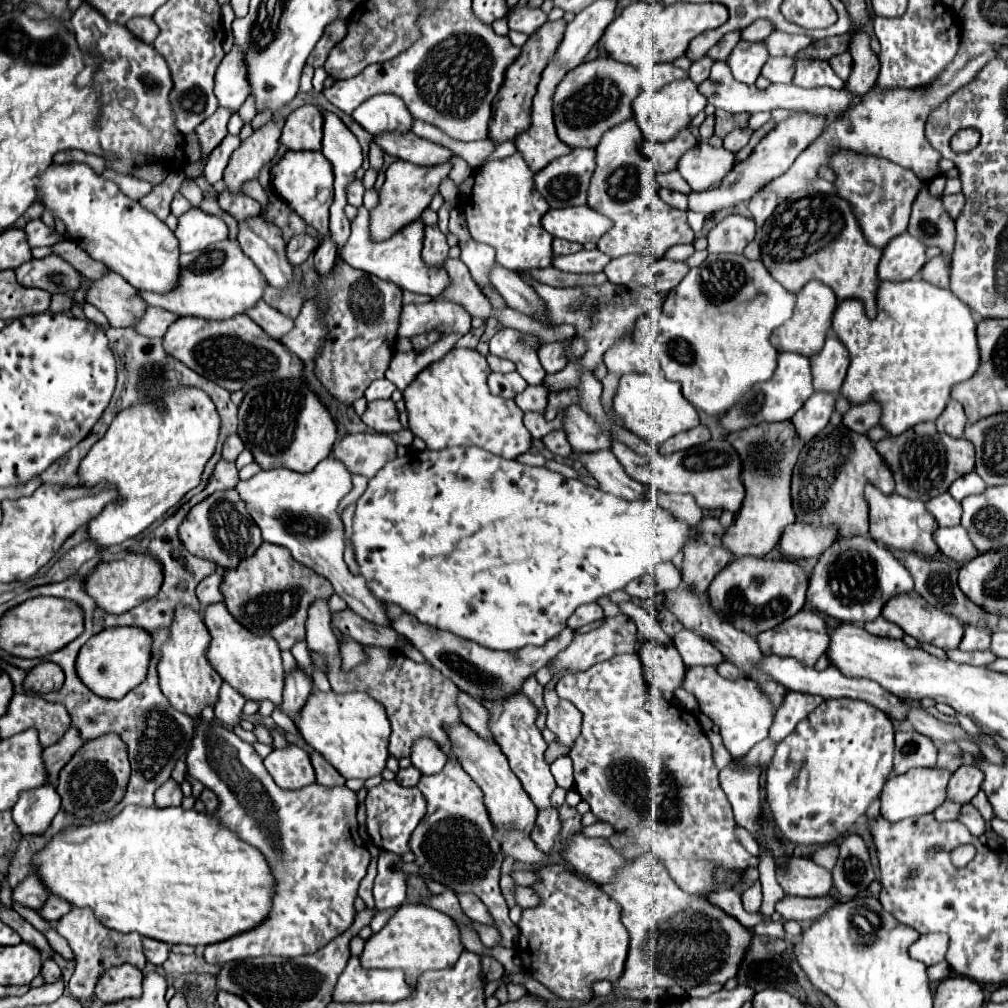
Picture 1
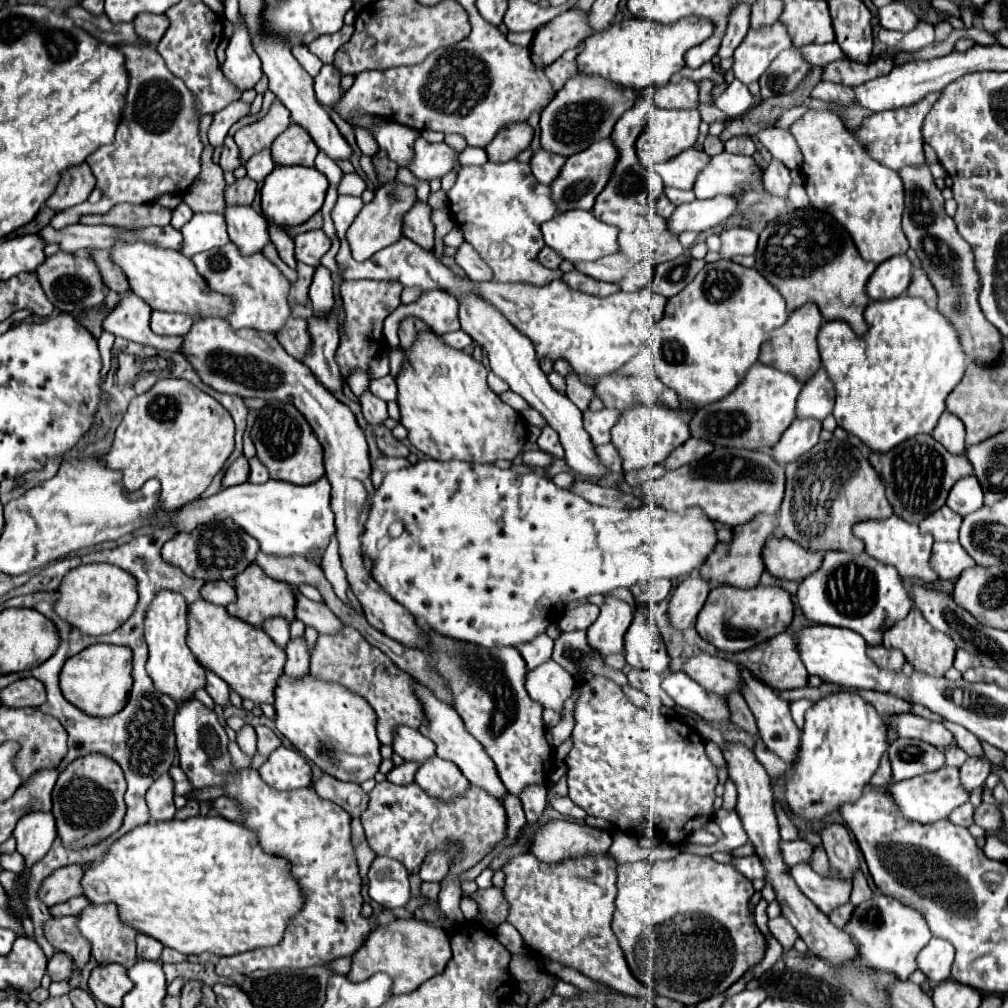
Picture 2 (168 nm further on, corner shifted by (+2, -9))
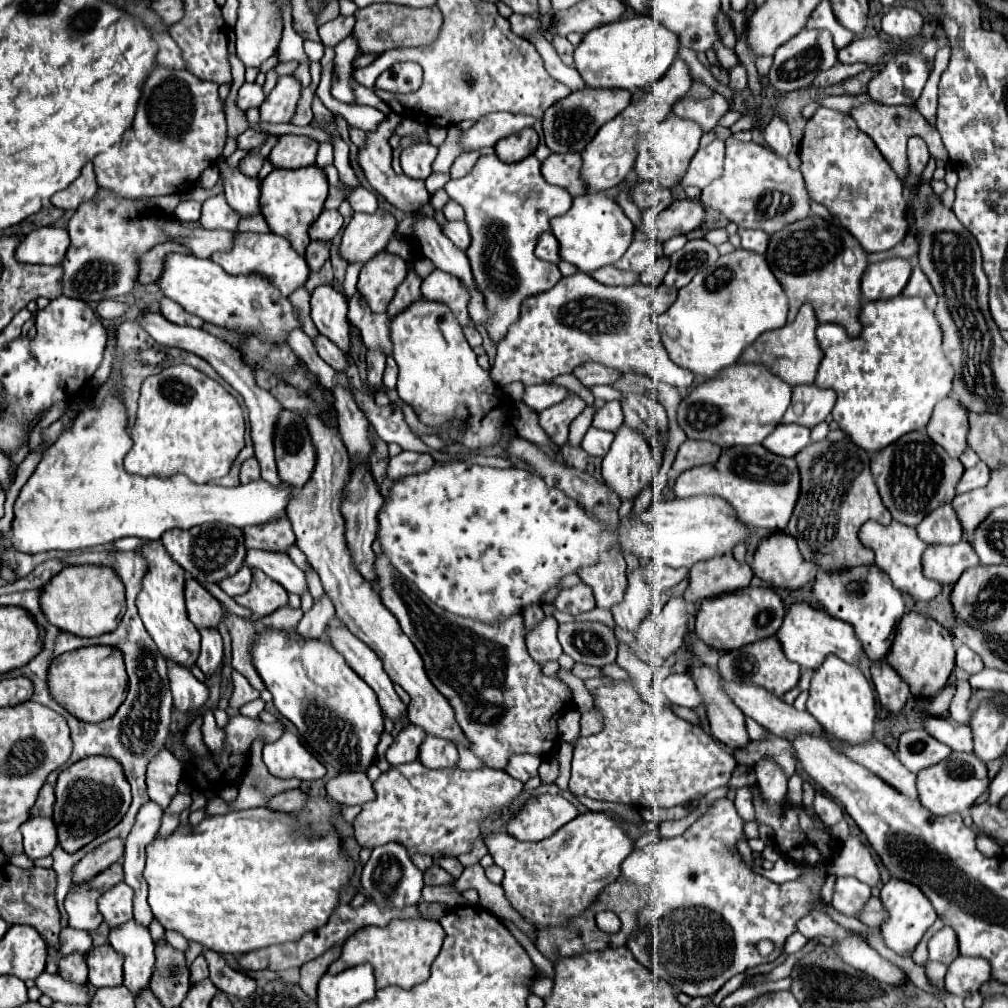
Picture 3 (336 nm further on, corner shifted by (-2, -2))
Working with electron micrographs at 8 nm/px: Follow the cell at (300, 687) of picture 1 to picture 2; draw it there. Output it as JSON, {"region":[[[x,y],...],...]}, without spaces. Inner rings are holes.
{"region":[[[305,636],[291,638],[287,642],[287,664],[285,664],[285,674],[299,678],[309,674],[309,648],[305,642]]]}

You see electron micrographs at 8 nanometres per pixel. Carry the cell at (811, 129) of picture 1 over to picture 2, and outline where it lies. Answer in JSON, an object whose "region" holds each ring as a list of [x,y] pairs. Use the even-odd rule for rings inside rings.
{"region":[[[717,196],[711,200],[693,200],[689,204],[681,204],[667,218],[667,228],[673,234],[681,232],[703,232],[709,230],[723,220],[727,220],[735,212],[735,200],[729,196]]]}

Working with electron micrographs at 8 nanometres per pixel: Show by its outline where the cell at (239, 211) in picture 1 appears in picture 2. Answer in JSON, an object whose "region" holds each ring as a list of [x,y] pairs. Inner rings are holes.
{"region":[[[245,176],[225,188],[225,202],[227,204],[251,204],[255,198],[255,192],[257,192],[257,182]]]}

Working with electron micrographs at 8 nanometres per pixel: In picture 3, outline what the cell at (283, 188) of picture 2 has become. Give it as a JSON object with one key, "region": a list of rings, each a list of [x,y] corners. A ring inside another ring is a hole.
{"region":[[[301,167],[301,169],[273,169],[261,183],[261,215],[265,217],[269,229],[281,237],[285,237],[291,247],[305,255],[309,245],[307,229],[323,211],[323,203],[327,199],[327,175],[321,167]]]}

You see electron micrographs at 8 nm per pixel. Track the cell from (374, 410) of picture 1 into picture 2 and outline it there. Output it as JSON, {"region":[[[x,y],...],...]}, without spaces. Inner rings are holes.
{"region":[[[369,388],[359,396],[359,402],[363,406],[363,416],[369,424],[383,424],[383,420],[387,418],[387,402],[373,396]]]}

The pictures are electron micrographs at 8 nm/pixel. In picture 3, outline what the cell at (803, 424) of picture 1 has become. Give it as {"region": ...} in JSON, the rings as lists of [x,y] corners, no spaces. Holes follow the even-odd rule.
{"region":[[[779,425],[765,441],[765,449],[781,457],[795,457],[801,449],[811,443],[811,429],[803,425]]]}

